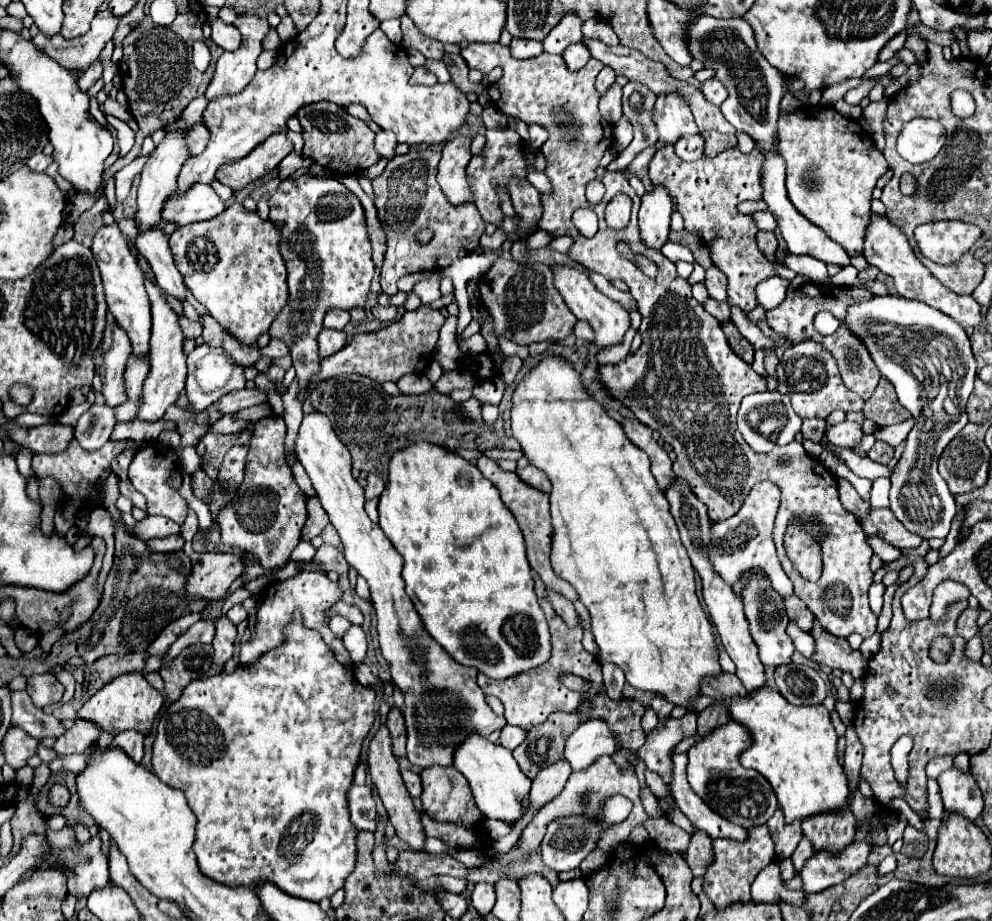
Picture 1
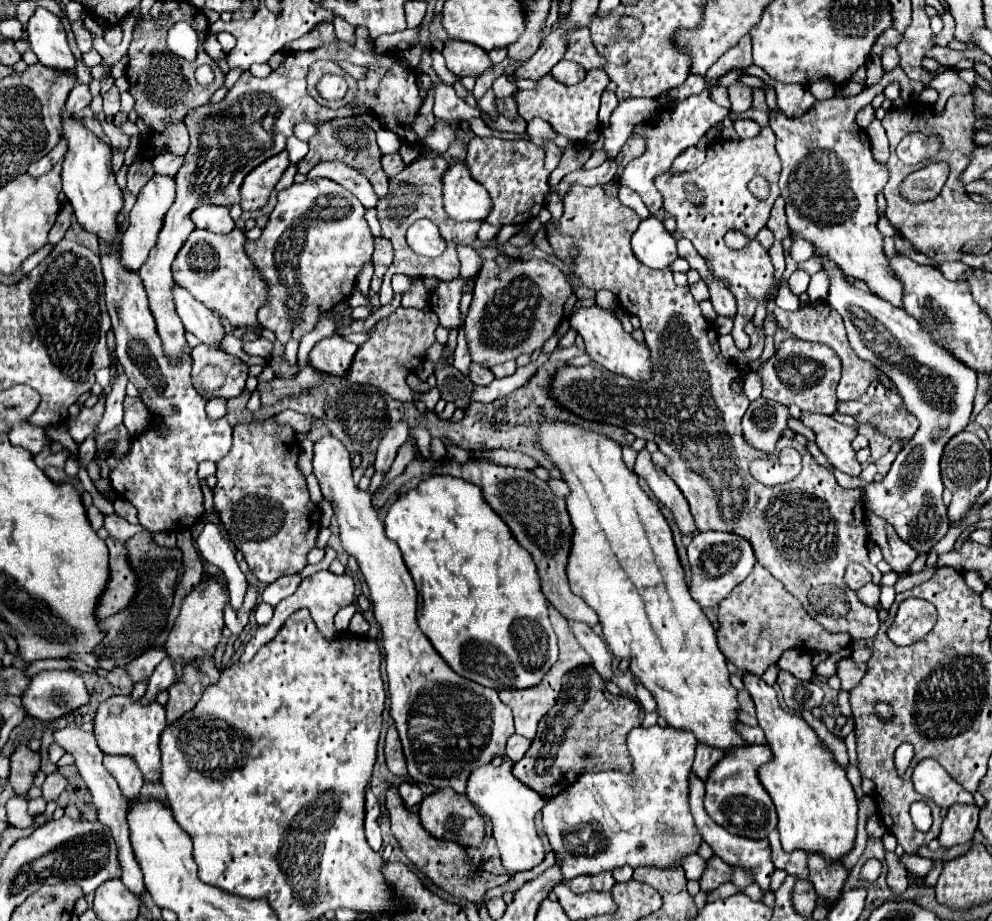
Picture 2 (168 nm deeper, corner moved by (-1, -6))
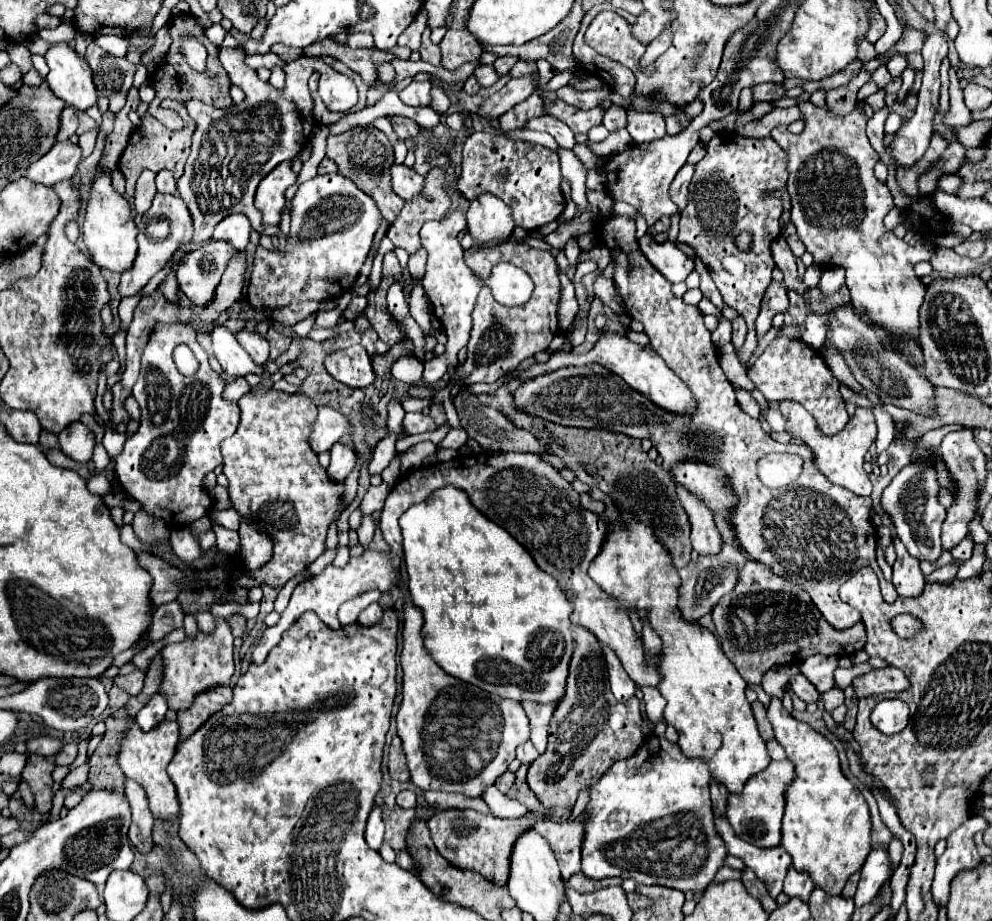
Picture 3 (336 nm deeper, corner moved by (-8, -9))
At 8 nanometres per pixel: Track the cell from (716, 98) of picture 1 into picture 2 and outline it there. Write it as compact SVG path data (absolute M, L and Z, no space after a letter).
M732 84L730 88L730 102L732 102L732 112L740 114L740 112L746 112L752 104L752 86L746 86L746 84Z

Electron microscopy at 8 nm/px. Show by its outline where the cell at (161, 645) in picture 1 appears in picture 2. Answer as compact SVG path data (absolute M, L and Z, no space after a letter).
M164 648L146 650L142 656L132 660L130 664L126 664L126 672L128 672L128 676L132 678L134 684L146 682L148 676L154 672L154 668L162 662L162 658L164 658Z

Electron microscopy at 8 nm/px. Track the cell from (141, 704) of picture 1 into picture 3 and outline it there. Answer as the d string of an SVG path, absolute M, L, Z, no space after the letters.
M133 721L127 731L121 735L119 741L119 767L123 769L123 773L131 779L135 779L139 785L143 785L143 789L147 791L147 799L149 799L149 807L151 813L157 819L175 819L179 815L179 801L177 801L177 793L175 787L167 775L167 765L175 755L175 747L179 743L179 725L177 721L163 721L159 723L159 727L153 727L151 731L139 731L137 721Z

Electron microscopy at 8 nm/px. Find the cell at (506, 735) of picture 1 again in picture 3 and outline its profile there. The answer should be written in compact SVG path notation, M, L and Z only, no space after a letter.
M527 741L527 743L523 743L523 745L517 747L517 759L519 759L521 763L533 763L535 757L539 757L539 753L537 753L537 749L533 747L531 741Z

